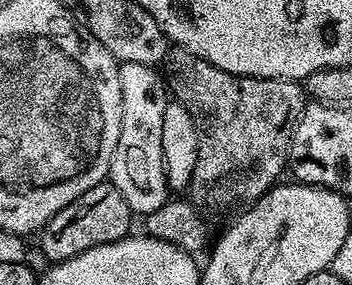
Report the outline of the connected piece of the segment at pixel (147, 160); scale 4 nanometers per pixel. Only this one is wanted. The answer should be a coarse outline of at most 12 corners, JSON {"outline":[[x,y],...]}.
{"outline":[[118,72],[122,124],[109,178],[144,217],[168,198],[165,78]]}

